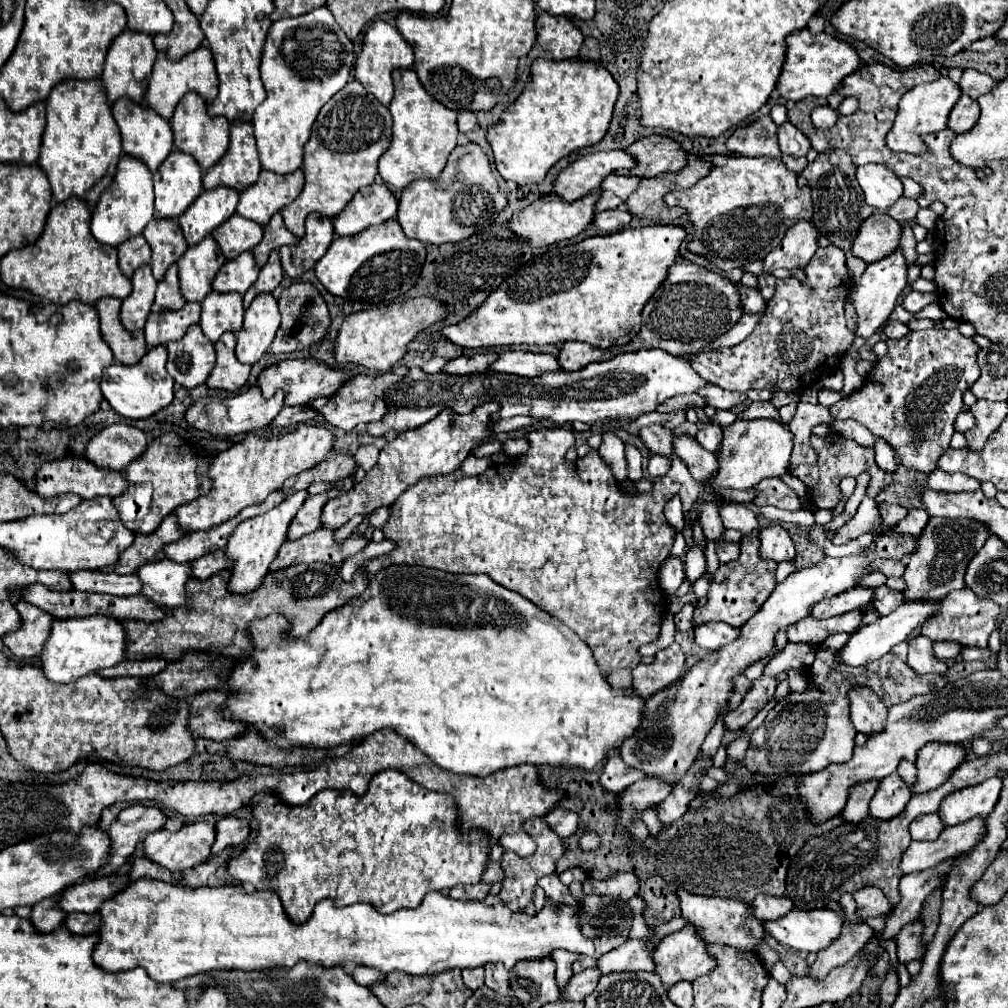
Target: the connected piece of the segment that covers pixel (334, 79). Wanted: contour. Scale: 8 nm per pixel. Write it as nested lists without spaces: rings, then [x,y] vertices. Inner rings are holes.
[[[325,7],[271,25],[261,57],[261,81],[267,89],[267,99],[255,109],[253,117],[257,151],[265,171],[289,175],[301,167],[303,147],[309,141],[315,117],[347,85],[353,63],[353,43]]]

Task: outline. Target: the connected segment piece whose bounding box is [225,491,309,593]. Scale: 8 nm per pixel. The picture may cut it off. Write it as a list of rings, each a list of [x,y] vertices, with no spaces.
[[[297,491],[291,497],[287,497],[283,503],[279,503],[277,507],[269,509],[267,513],[251,517],[251,519],[247,519],[247,521],[243,521],[235,527],[235,533],[231,535],[231,541],[227,543],[227,549],[225,549],[225,553],[235,561],[233,575],[231,575],[231,581],[229,581],[229,589],[233,593],[249,593],[263,583],[275,555],[279,553],[279,547],[287,539],[287,529],[289,529],[293,517],[295,517],[295,513],[305,503],[307,495],[309,495],[307,491]]]

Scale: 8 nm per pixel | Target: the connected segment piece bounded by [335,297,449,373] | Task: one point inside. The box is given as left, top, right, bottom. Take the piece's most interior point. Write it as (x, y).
(378, 338)

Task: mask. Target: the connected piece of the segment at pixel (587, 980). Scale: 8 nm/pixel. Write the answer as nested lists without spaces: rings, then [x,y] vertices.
[[[585,969],[573,975],[563,993],[559,995],[559,1001],[583,1001],[597,987],[597,981],[599,981],[597,969]]]

